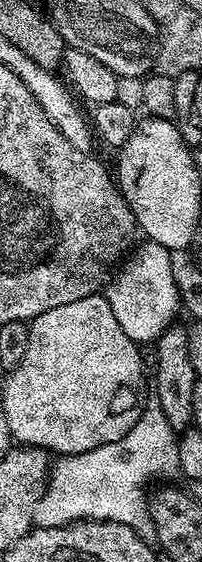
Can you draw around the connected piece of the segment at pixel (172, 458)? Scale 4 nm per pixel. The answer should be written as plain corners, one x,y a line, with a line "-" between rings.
152,393
144,403
142,417
138,417
126,437
86,453
61,455
55,460
32,522
38,527
61,527
90,519
109,519
152,541
156,538
156,530
148,512
148,482
151,479
172,481
179,475
178,433
170,421
166,421
158,397

